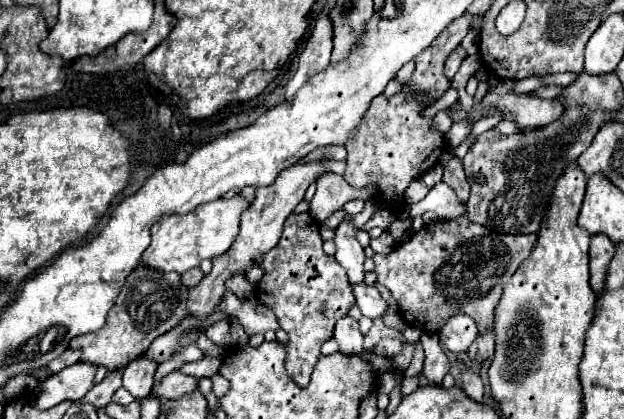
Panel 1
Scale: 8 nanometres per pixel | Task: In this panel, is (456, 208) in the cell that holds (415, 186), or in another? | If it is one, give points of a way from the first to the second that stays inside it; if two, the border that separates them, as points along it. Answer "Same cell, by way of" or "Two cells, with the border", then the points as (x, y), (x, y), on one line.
Two cells, with the border (408, 206), (422, 201), (430, 192), (430, 188)

